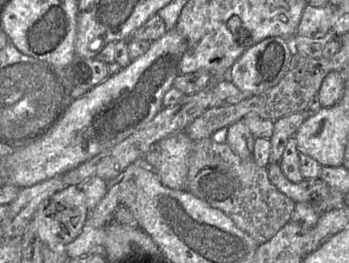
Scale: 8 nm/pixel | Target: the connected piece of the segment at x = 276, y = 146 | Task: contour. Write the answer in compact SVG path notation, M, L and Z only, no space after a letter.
M304 110L291 113L274 121L273 134L269 138L271 152L269 163L279 162L288 139L293 136L301 124L315 112Z

